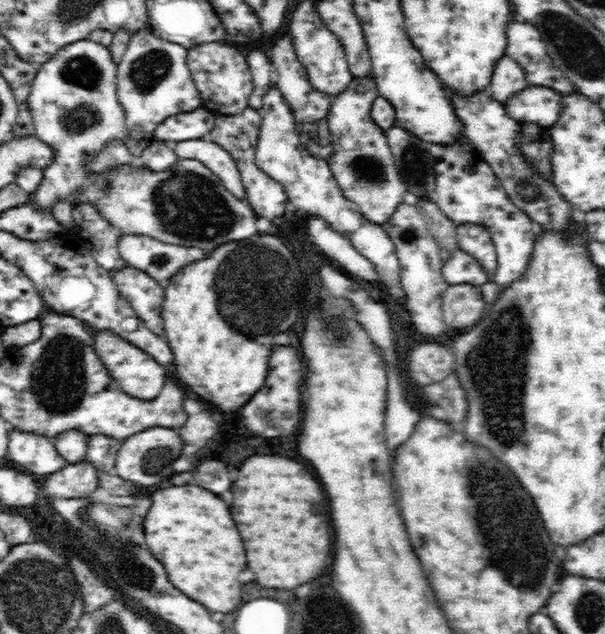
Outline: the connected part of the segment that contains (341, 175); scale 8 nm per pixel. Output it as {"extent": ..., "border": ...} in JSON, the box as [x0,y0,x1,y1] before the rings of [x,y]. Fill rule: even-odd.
{"extent":[326,75,409,226],"border":[[[370,75],[354,78],[344,91],[332,98],[333,103],[327,112],[327,128],[330,131],[328,139],[332,140],[334,154],[326,162],[344,198],[353,202],[368,220],[386,226],[396,208],[409,200],[409,190],[400,178],[385,130],[371,119],[371,105],[380,97],[380,92]],[[344,140],[354,142],[354,148],[344,148]]]}

